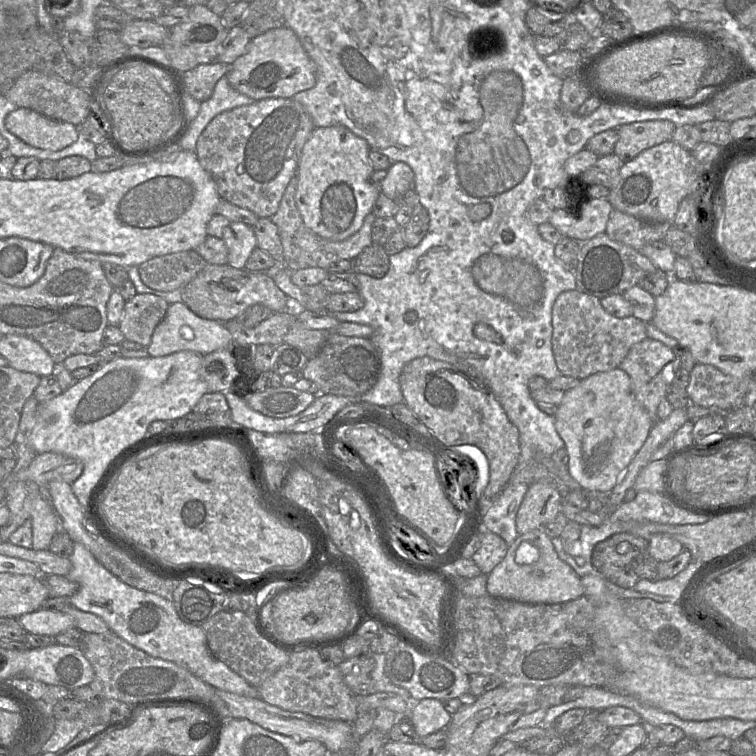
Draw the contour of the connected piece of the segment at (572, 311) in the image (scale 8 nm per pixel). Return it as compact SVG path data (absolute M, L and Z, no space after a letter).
M578 289L564 291L557 297L552 309L552 326L552 350L558 369L563 376L570 376L579 380L598 372L619 368L630 348L647 338L645 322L633 315L617 318L603 308L599 298Z

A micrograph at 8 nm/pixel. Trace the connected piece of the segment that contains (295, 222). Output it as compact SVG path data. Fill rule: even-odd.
M296 176L291 179L289 184L287 185L283 196L281 198L278 210L270 217L271 220L278 227L278 232L280 236L280 240L283 248L283 264L278 264L278 266L285 266L290 271L296 271L299 269L305 268L323 268L328 269L332 263L335 263L339 260L351 260L359 255L366 247L373 243L372 240L372 225L376 219L375 215L370 212L364 219L364 222L361 228L348 237L347 239L341 241L331 241L328 239L324 239L315 233L313 233L309 228L307 228L302 220L302 217L299 213L299 210L295 201L296 194Z

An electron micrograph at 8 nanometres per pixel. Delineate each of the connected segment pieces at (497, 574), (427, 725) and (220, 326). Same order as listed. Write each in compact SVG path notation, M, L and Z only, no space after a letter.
M543 528L521 534L509 545L504 559L487 575L486 590L492 597L522 603L559 604L584 595L581 577L559 558Z
M425 698L411 705L410 720L420 738L445 729L451 718L452 715L438 699Z
M176 302L169 305L164 318L156 326L148 353L151 357L162 357L179 351L193 351L204 356L223 348L230 348L230 353L237 348L224 323L201 318L183 302Z

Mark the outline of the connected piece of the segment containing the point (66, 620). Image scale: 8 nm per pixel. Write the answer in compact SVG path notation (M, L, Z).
M39 609L18 618L21 626L32 634L56 636L74 626L71 616L61 611Z

